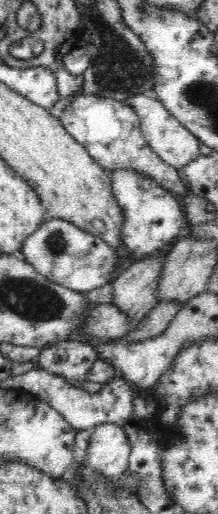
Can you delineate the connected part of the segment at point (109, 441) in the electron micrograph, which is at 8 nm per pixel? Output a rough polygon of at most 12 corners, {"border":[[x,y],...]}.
{"border":[[121,424],[93,429],[89,465],[108,482],[128,470],[131,445]]}

